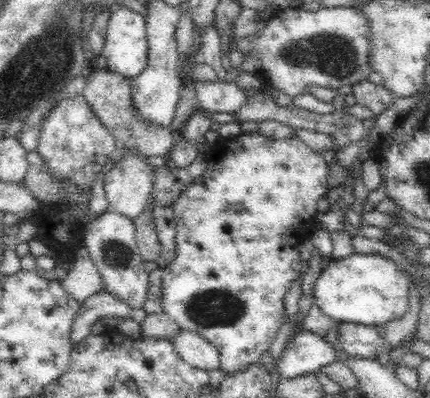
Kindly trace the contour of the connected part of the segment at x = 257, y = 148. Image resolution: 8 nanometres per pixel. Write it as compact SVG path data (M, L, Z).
M251 131L240 133L231 138L221 138L216 147L213 163L207 163L208 168L202 174L203 183L192 184L184 190L179 190L178 200L173 205L176 255L173 260L167 262L167 267L164 269L163 311L180 326L181 331L191 331L214 345L221 355L219 370L225 373L241 370L241 368L261 360L262 355L269 352L270 346L277 336L277 330L281 328L282 324L285 324L287 314L285 313L283 299L291 283L302 277L302 272L305 269L305 264L297 249L302 241L307 240L310 232L316 227L314 217L318 214L317 202L327 194L329 167L321 152L311 149L298 137L279 140Z

